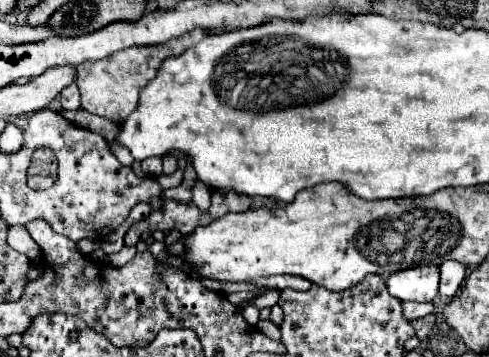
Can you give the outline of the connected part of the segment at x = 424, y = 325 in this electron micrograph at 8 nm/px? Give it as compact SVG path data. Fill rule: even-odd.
M432 313L432 315L426 315L426 317L422 317L422 319L412 321L412 327L416 329L416 337L418 337L418 339L424 339L424 337L430 333L434 321L436 321L436 315L434 315L434 313Z

